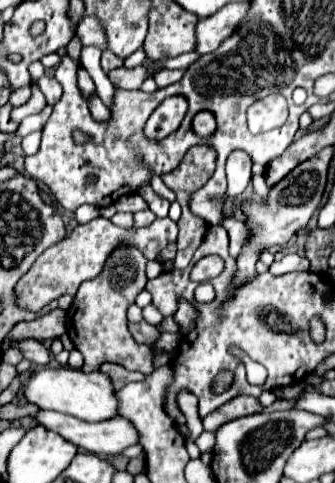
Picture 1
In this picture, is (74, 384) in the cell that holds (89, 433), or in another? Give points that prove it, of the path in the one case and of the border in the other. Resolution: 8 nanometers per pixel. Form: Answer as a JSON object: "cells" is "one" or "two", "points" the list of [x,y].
{"cells":"two","points":[[39,409],[69,414],[91,423],[111,420],[118,415]]}

